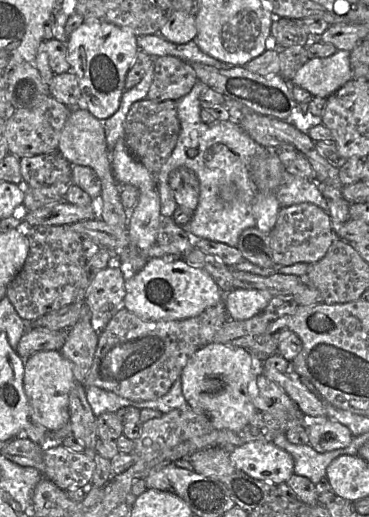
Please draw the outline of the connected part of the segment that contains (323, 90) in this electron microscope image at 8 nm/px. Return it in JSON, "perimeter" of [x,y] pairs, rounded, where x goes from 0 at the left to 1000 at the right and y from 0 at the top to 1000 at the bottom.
{"perimeter":[[[916,97],[889,112],[837,114],[802,139],[789,162],[883,191],[951,153],[949,103]]]}

